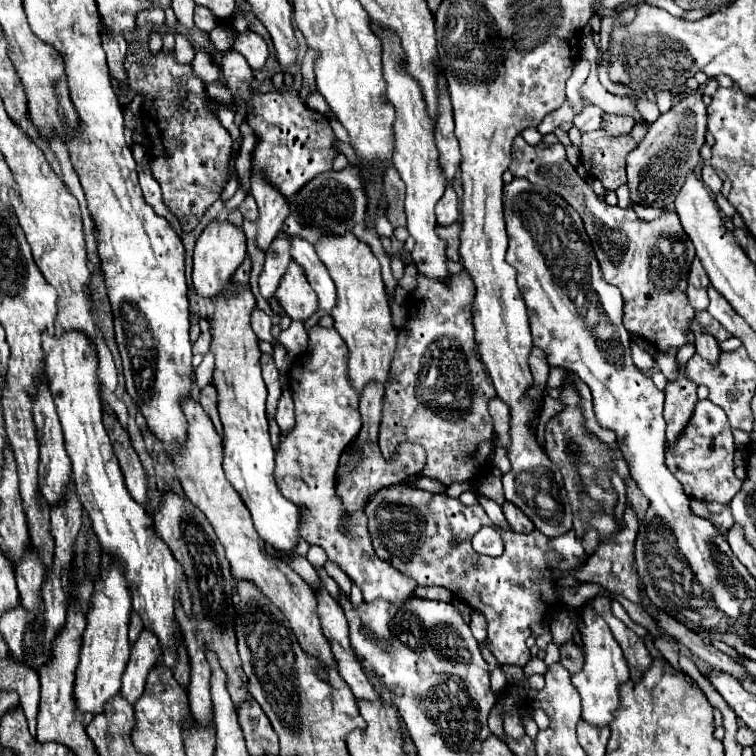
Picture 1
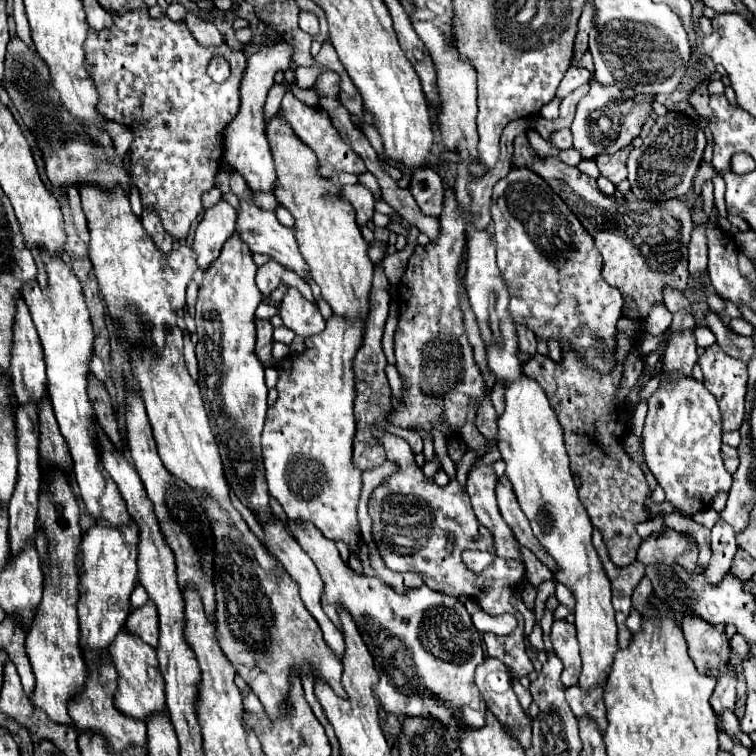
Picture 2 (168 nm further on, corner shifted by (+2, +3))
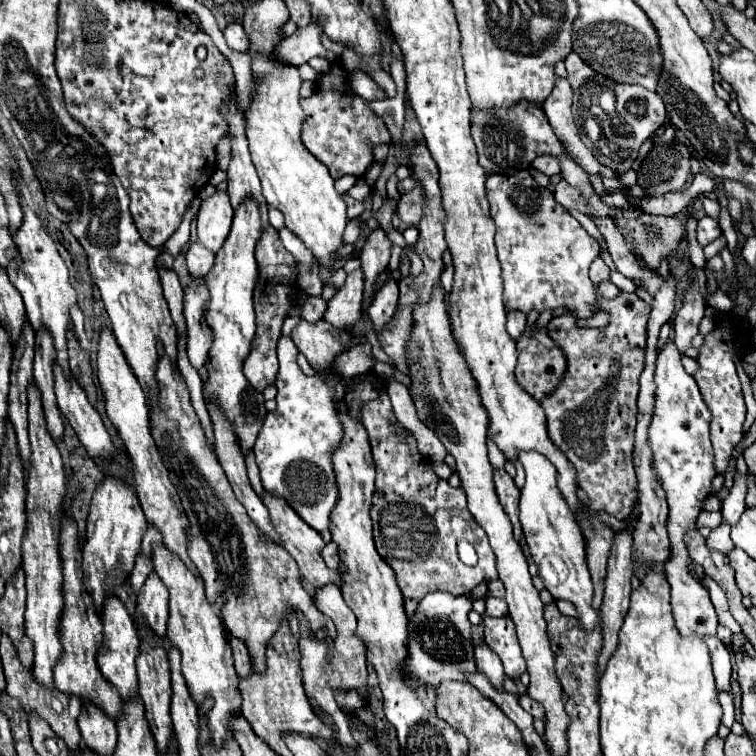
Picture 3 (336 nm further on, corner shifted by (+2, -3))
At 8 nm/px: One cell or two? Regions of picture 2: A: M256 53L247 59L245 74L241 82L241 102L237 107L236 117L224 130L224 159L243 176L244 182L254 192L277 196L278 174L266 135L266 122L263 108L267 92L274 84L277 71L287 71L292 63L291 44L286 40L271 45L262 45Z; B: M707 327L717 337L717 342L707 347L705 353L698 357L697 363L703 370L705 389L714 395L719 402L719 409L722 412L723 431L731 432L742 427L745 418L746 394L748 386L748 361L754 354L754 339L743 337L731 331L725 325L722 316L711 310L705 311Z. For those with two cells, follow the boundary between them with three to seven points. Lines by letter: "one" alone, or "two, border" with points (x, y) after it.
A: one
B: two, border (715, 342), (734, 358), (739, 358), (747, 363)

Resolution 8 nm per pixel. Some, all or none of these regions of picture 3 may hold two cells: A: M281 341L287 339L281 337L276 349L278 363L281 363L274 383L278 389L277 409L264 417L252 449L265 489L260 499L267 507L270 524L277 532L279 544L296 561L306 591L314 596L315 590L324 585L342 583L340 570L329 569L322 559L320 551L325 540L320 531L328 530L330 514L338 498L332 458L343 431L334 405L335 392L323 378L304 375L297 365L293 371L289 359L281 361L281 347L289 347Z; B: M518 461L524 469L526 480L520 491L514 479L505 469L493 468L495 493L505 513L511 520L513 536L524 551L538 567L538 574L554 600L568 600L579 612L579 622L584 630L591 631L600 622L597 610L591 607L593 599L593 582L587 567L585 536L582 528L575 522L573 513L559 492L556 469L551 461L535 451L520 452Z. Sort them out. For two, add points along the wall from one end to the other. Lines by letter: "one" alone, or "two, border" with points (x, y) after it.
A: two, border (265, 490), (272, 491), (281, 496), (299, 516), (319, 532)
B: two, border (520, 491), (518, 505), (519, 522), (527, 547), (527, 554)

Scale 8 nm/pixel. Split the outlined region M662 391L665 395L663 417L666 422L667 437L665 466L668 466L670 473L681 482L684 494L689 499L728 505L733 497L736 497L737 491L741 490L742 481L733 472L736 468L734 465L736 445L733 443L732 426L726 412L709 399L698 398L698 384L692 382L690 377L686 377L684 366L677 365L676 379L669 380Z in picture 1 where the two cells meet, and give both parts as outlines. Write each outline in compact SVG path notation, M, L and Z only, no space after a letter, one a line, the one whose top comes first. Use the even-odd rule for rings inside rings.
M677 365L676 379L669 380L662 391L665 395L663 417L666 422L666 445L673 446L692 418L693 407L700 400L698 384L686 377L684 366Z
M700 399L676 445L665 445L665 466L681 482L689 499L728 505L741 490L742 481L733 472L736 445L731 431L726 412L709 399Z

